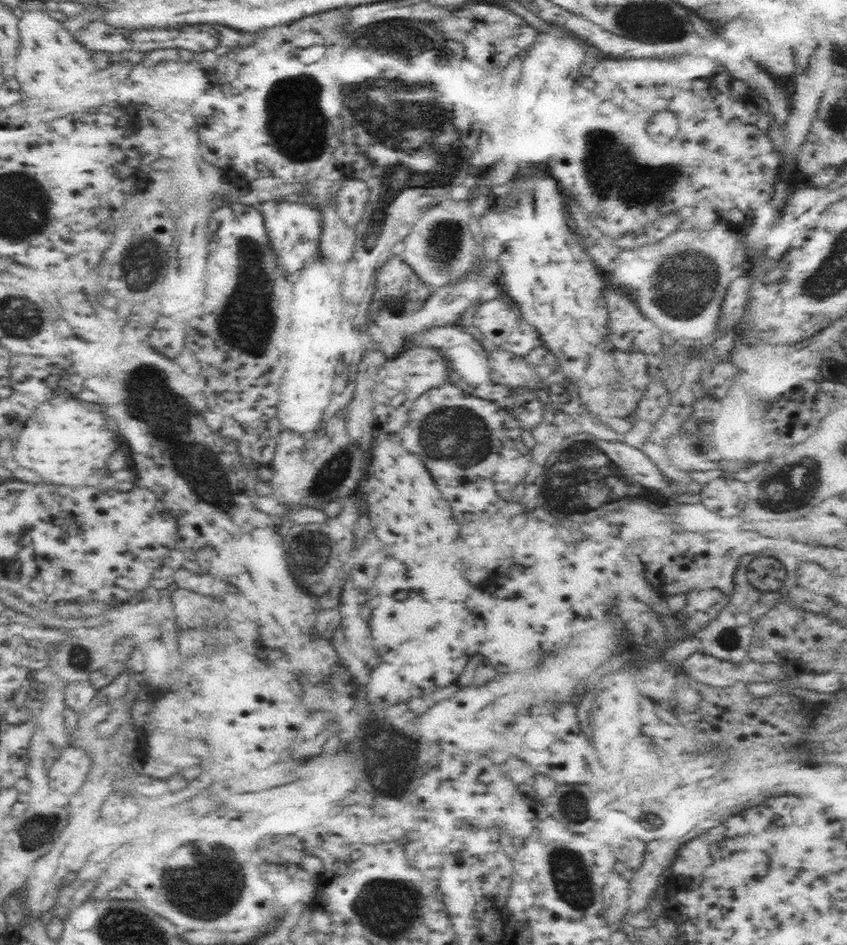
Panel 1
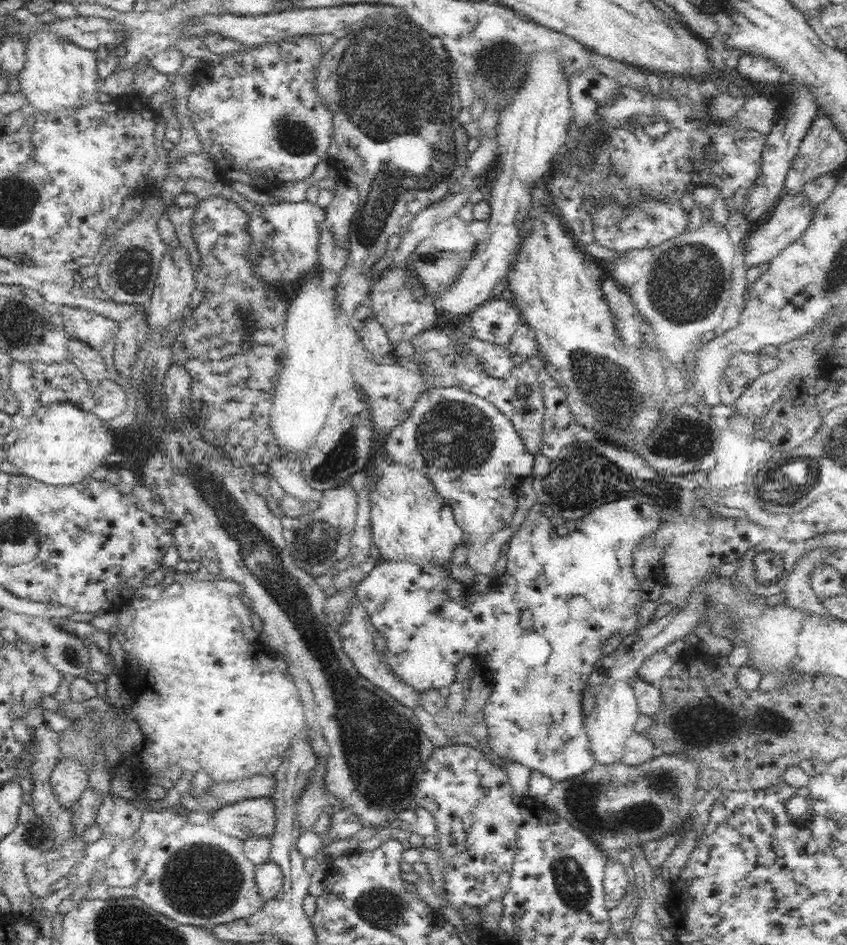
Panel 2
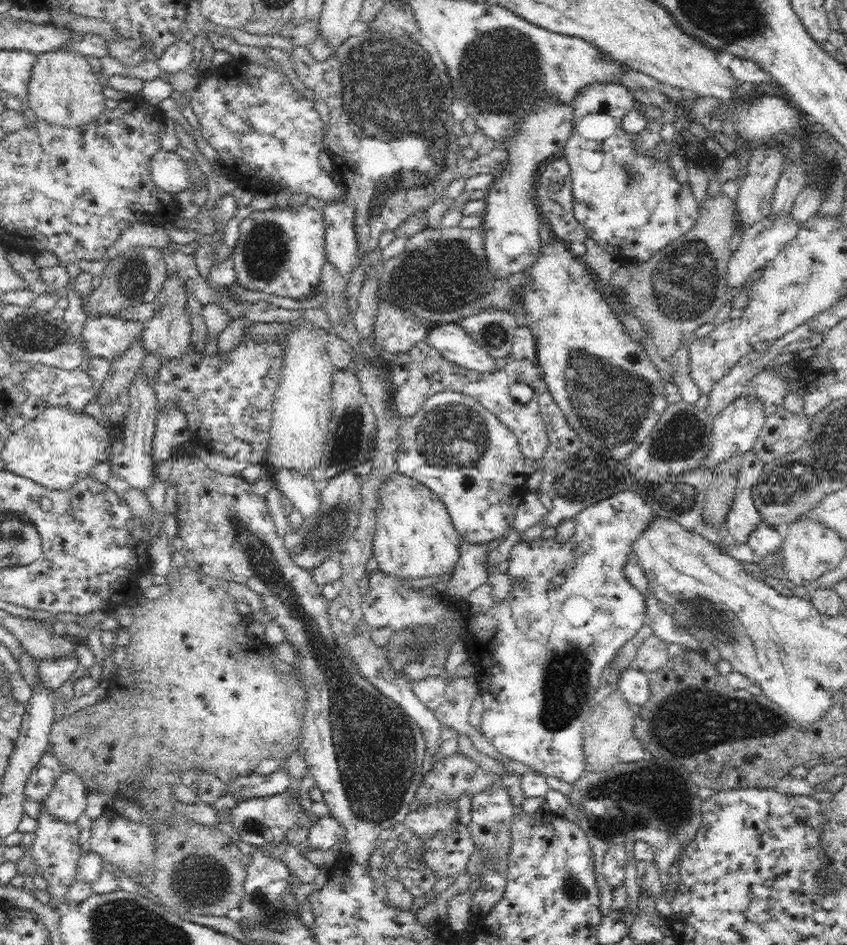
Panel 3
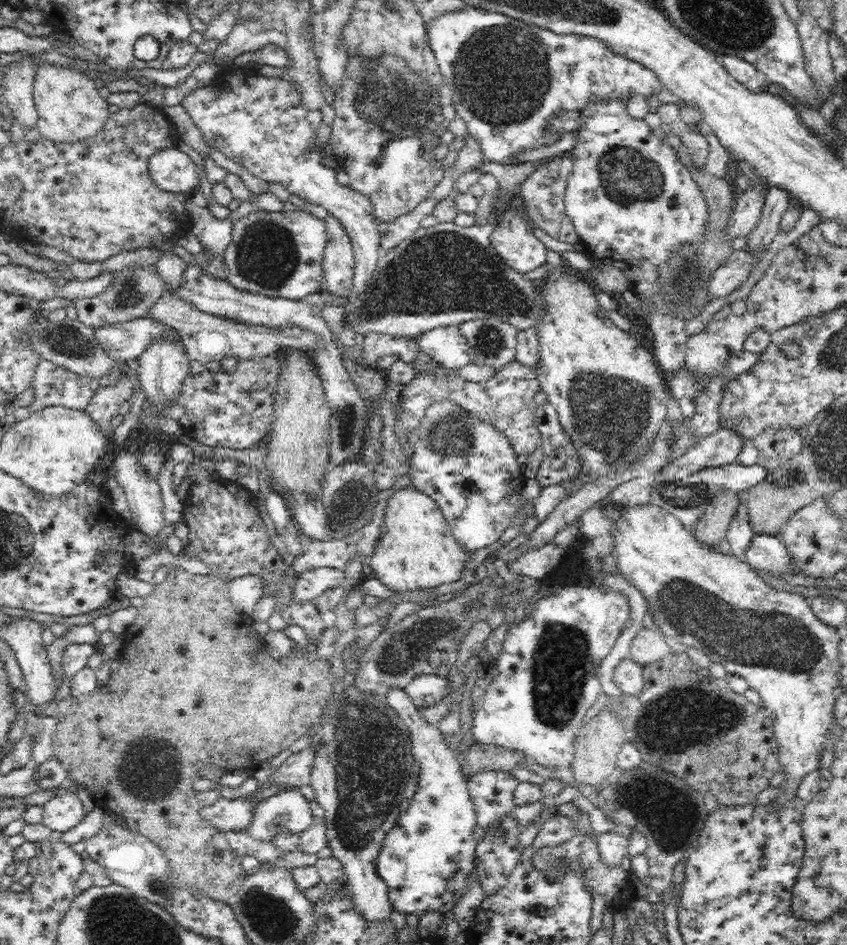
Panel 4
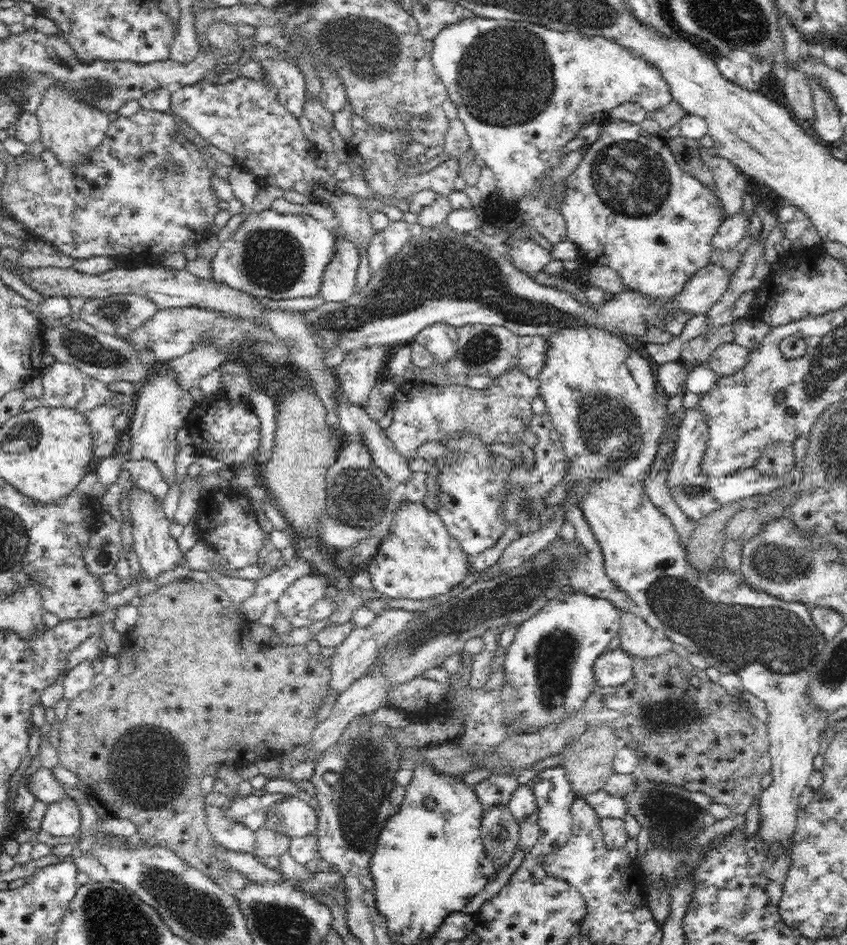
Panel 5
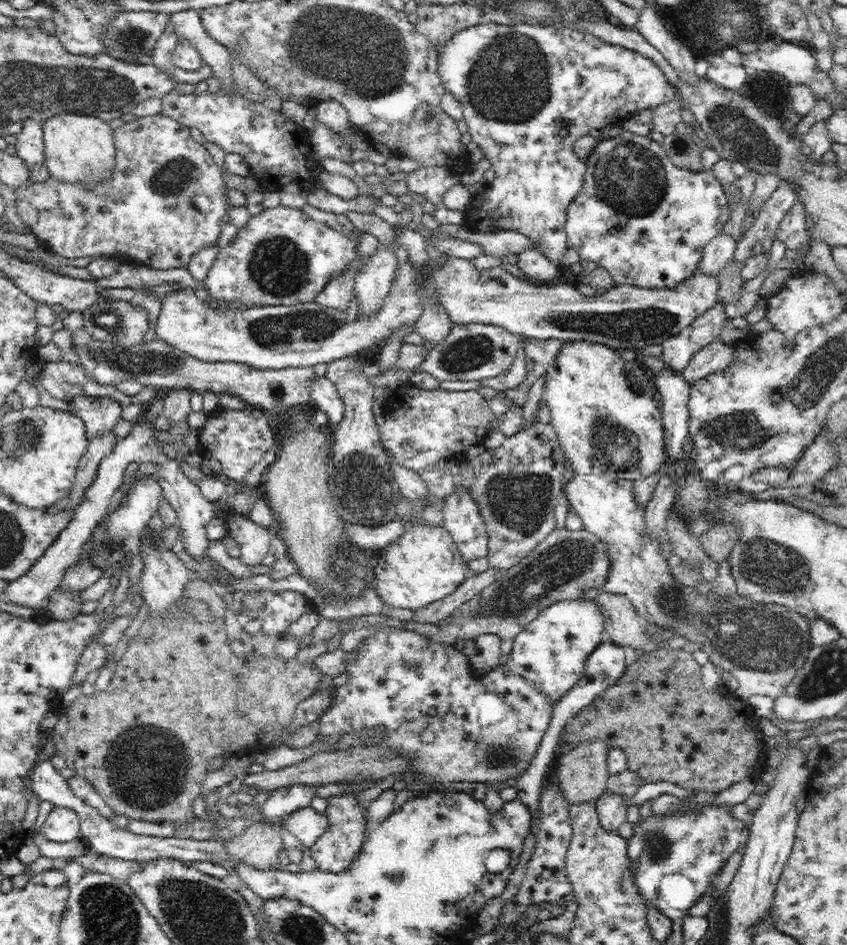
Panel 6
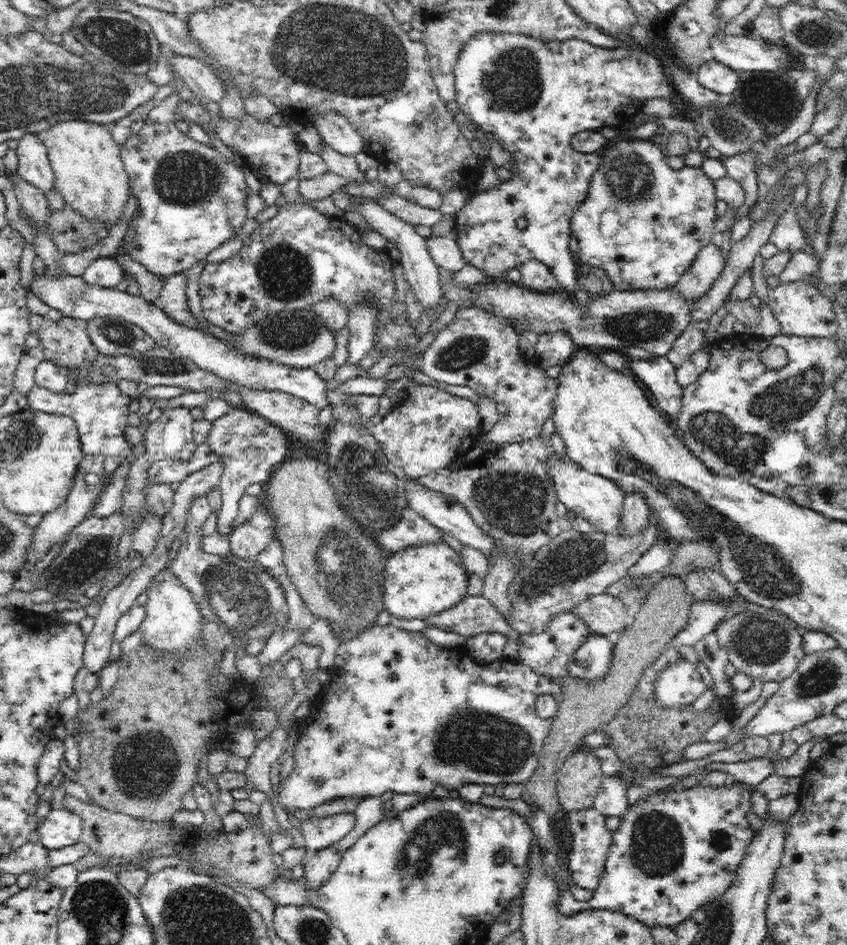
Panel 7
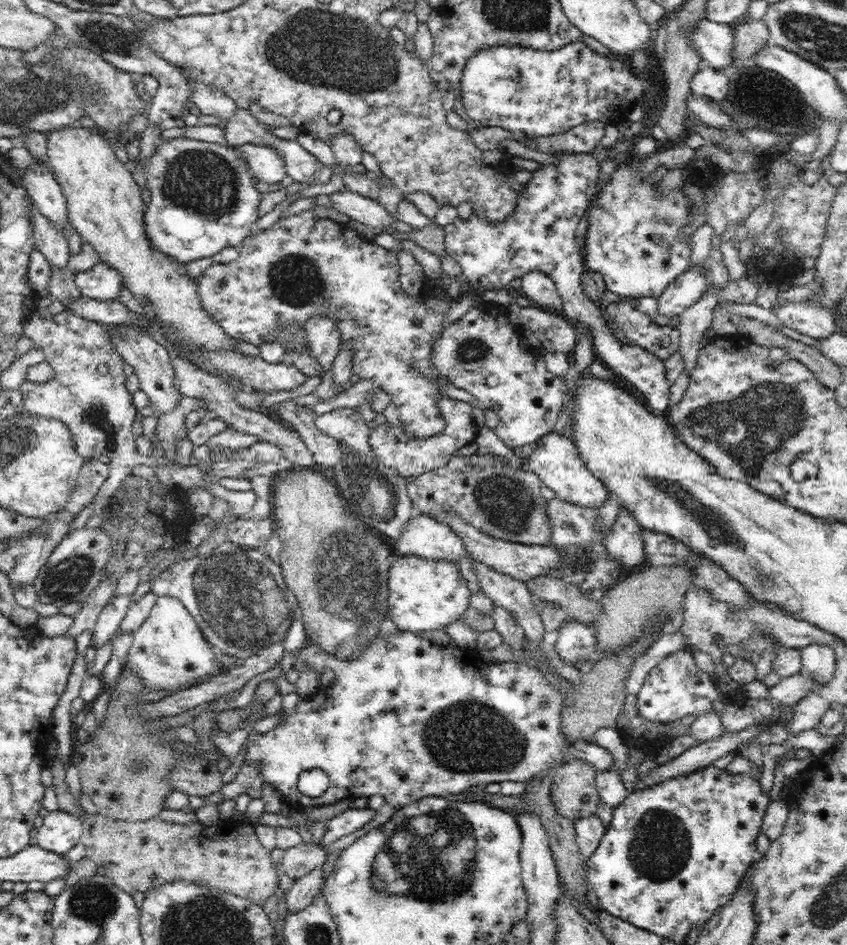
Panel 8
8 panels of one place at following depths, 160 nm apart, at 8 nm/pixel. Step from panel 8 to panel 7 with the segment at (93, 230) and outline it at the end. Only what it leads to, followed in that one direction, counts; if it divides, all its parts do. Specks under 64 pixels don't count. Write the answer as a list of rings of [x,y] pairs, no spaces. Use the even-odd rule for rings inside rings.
[[[66,120],[58,122],[42,132],[47,146],[49,163],[54,177],[53,184],[62,194],[66,203],[78,209],[86,217],[96,217],[102,221],[117,221],[128,200],[128,177],[120,157],[120,145],[111,134],[111,127],[86,120]]]

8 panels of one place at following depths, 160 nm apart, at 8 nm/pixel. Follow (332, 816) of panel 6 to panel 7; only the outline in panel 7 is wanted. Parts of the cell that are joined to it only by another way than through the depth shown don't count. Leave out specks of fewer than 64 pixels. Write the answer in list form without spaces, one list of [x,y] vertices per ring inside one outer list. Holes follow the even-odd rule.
[[[335,844],[311,852],[303,863],[301,874],[309,884],[319,886],[340,866],[343,854],[338,852]]]

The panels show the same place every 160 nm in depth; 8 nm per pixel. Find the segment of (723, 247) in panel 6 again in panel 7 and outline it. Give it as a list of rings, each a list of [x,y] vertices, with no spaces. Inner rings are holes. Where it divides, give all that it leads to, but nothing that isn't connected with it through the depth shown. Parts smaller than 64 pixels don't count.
[[[713,242],[703,246],[677,287],[686,298],[705,295],[720,278],[725,267],[725,250]]]

